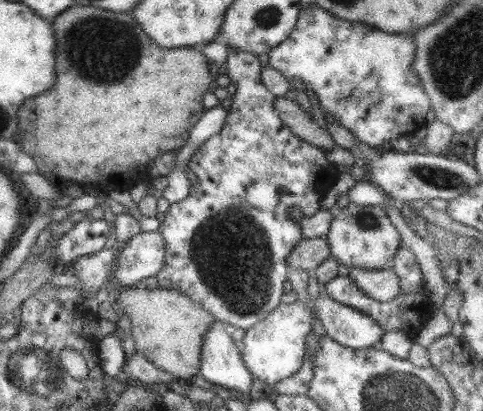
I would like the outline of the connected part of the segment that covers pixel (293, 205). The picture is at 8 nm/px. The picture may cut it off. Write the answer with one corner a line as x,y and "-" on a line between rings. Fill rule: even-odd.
227,47
227,57
224,63
225,74
229,77
230,83
236,87
233,95
229,95
232,100
229,110
226,110
227,119
223,124
223,127
215,134
212,135
207,141
204,141
193,153
192,157
186,163
188,170
195,176
196,182
189,186
189,193
185,196
185,199
175,203
170,203
168,210
163,214
163,221
160,222
158,232
161,234
163,244
165,244
165,258
164,265
159,272
155,275
157,278
158,288
164,288
165,290
175,291
183,296
187,296
191,301
199,304
213,320
217,320
218,323
225,322
234,328
247,330
252,327
256,322
267,317
271,314
271,311
275,310
275,307
279,302
279,297
283,295
282,284
288,279
287,273
287,255
289,251
295,248
295,245
301,240
300,232
300,219
302,217
308,217
313,215
318,208
318,203
322,199
322,196
330,189
331,185
335,181
340,169
331,165
325,160
325,151
319,147
315,147
309,143
305,143
303,140
295,137
291,133
291,130
282,124
279,116
273,109
273,98
270,91
264,89
260,80
260,71
262,65
259,63
258,56
254,53
247,53
234,47
-
267,180
269,183
275,185
278,192
278,202
273,211
261,211
251,207
245,199
245,188
252,183

